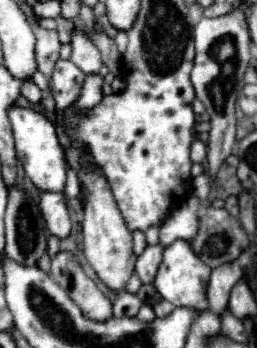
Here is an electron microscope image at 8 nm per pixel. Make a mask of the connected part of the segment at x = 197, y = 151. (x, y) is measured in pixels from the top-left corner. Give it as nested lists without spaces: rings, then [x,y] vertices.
[[[197,138],[191,146],[191,160],[193,162],[205,162],[205,158],[207,158],[207,146]]]

